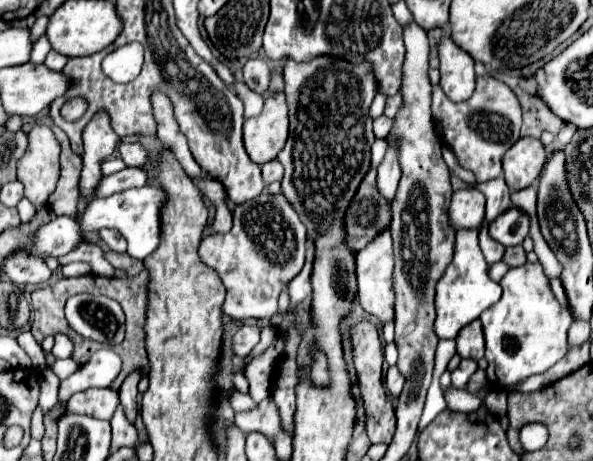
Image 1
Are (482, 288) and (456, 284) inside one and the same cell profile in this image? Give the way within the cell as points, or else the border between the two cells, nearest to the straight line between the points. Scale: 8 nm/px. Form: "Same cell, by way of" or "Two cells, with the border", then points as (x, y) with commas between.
Same cell, by way of (469, 288)

